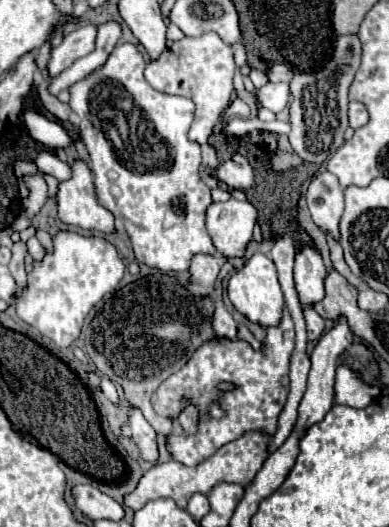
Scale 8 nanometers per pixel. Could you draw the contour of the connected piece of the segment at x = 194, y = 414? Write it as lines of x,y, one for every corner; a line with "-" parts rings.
189,404
179,416
179,422
183,422
183,430
187,430
187,434
195,434
199,422
199,410
195,410
195,406

